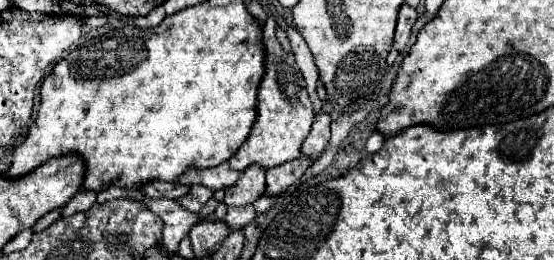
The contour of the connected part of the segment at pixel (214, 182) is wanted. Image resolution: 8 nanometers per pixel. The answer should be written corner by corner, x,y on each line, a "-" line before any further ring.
222,163
218,167
210,167
210,169
192,169
186,171
180,181
186,185
204,185
210,189
224,189
230,187
238,181
242,173
240,171
232,171
228,167
228,163

